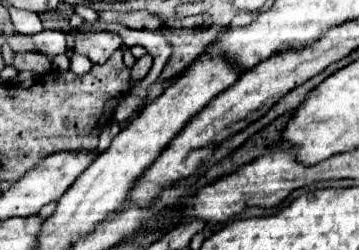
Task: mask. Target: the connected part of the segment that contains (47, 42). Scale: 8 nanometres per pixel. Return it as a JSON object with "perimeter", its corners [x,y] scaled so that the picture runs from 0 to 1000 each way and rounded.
{"perimeter":[[[117,124],[117,132],[89,140],[89,164],[106,180],[111,212],[123,212],[134,228],[184,212],[184,196],[189,196],[184,132],[173,132],[173,124]]]}

